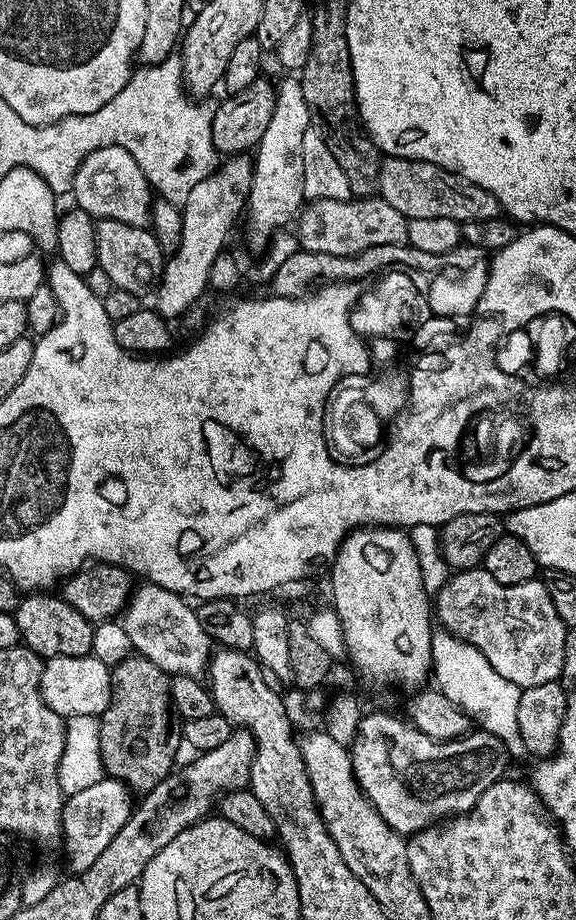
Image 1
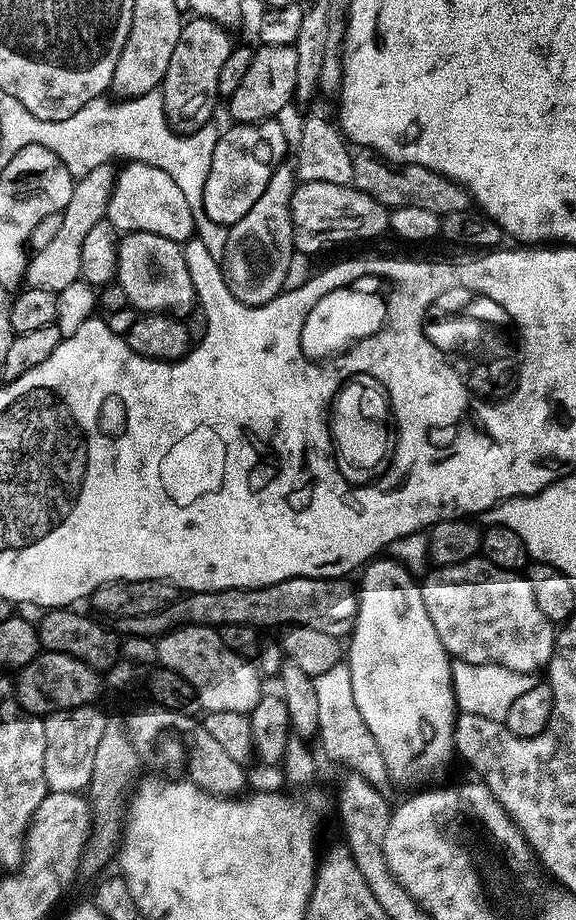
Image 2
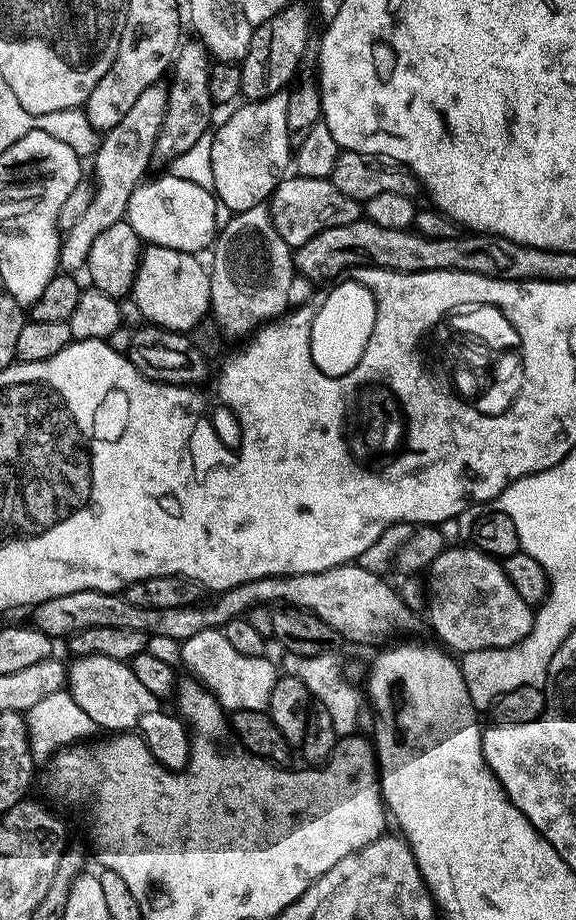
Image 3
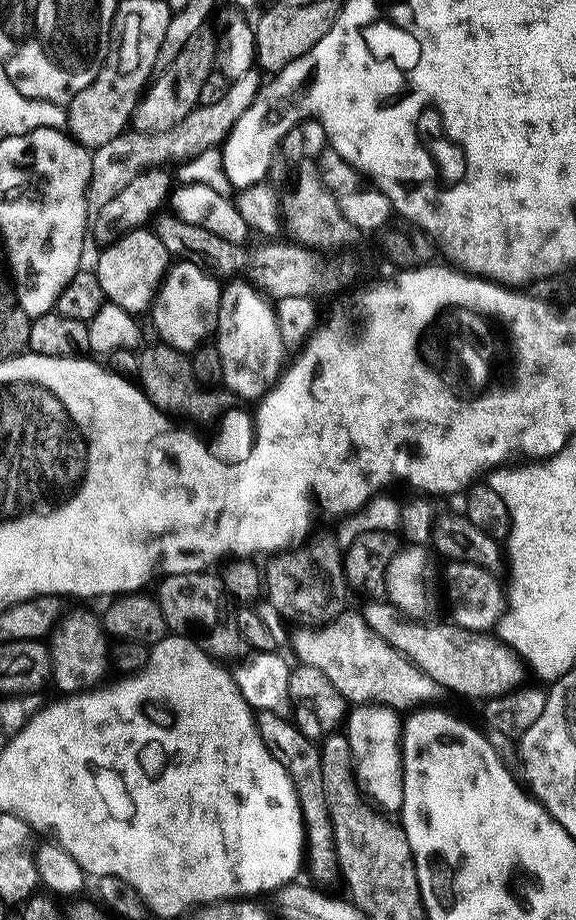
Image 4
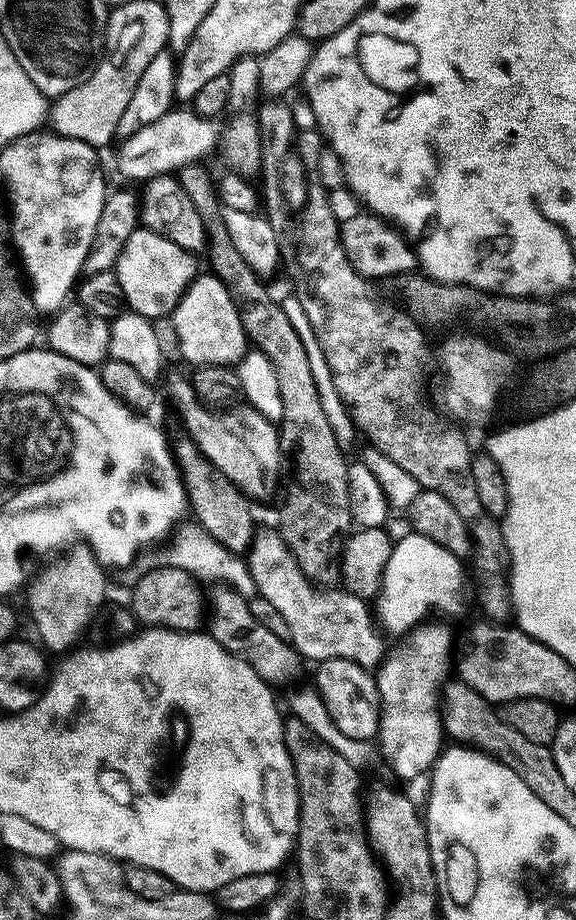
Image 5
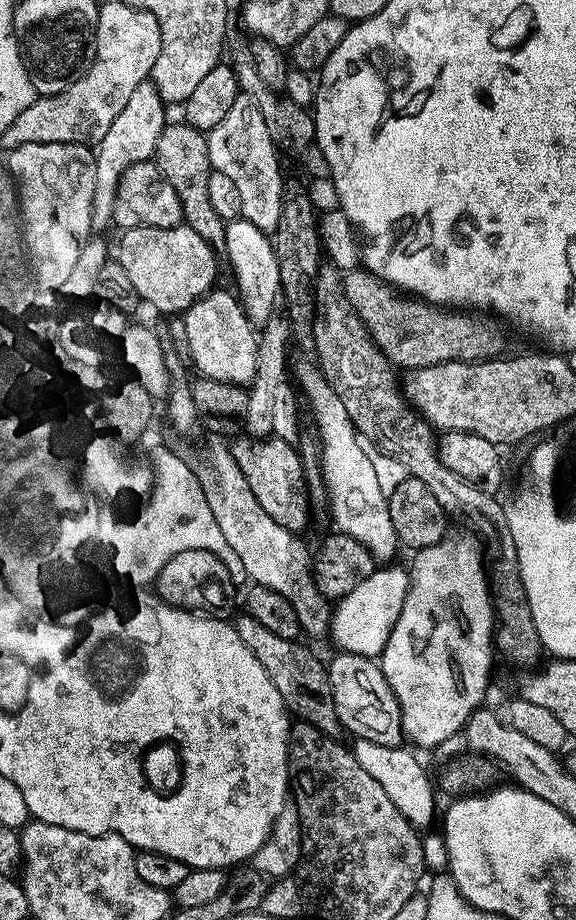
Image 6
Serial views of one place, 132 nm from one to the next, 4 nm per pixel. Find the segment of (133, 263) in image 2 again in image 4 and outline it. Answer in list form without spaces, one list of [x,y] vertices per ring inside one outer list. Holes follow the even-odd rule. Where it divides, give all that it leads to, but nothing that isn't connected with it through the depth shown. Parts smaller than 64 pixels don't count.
[[[180,258],[164,273],[164,283],[152,301],[150,313],[160,340],[185,354],[191,354],[215,333],[220,309],[221,281],[216,281],[192,258]]]

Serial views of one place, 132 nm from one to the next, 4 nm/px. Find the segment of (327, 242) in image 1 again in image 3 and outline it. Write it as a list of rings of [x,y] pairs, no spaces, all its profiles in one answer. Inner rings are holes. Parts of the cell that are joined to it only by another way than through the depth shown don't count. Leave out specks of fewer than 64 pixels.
[[[292,174],[283,179],[270,193],[270,211],[274,228],[278,230],[278,234],[282,234],[282,242],[286,242],[289,248],[295,250],[301,248],[306,242],[310,242],[310,238],[314,238],[314,234],[322,234],[322,230],[334,226],[346,226],[350,222],[361,219],[362,204],[361,201],[354,198],[346,198],[346,194],[342,194],[342,190],[338,190],[338,186],[334,186],[331,179],[319,180],[318,178],[306,178],[299,174]]]

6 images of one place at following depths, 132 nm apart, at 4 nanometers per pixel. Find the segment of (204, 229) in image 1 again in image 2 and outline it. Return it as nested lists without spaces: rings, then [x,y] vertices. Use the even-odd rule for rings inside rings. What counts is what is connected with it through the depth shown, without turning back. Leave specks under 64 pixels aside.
[[[279,119],[261,120],[259,124],[231,125],[228,136],[221,135],[214,146],[212,168],[204,188],[205,214],[216,223],[227,226],[238,222],[266,190],[266,182],[278,165],[285,163],[286,136],[280,129]]]

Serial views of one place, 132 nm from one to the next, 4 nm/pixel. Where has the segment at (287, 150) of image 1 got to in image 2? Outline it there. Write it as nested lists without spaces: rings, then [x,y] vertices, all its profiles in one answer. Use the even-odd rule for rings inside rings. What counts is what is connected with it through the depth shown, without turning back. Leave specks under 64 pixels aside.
[[[285,162],[274,170],[270,182],[266,182],[266,190],[262,190],[262,198],[238,218],[229,227],[229,238],[226,243],[226,252],[222,261],[224,269],[224,281],[230,286],[230,294],[238,298],[243,304],[265,304],[273,300],[275,296],[285,291],[288,284],[288,271],[294,253],[292,243],[292,195],[296,189],[298,177],[296,169],[291,163]]]

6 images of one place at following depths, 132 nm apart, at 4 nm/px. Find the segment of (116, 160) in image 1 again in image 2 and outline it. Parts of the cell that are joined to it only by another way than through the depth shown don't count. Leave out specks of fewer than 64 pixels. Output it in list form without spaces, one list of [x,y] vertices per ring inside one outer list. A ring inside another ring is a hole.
[[[134,160],[123,166],[124,169],[121,167],[117,171],[106,217],[117,233],[149,232],[177,242],[191,239],[196,232],[195,218],[186,194],[178,188],[174,178],[157,166],[146,165],[142,161]]]

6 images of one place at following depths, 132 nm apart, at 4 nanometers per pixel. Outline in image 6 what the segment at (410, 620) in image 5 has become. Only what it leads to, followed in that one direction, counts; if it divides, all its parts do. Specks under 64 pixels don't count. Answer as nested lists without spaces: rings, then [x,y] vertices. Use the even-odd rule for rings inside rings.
[[[398,564],[377,567],[368,578],[335,603],[329,619],[328,634],[339,644],[341,651],[369,658],[379,657],[383,653],[390,630],[401,614],[408,593],[408,578],[407,569],[398,567]]]

